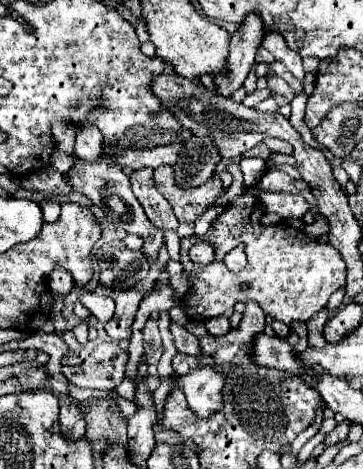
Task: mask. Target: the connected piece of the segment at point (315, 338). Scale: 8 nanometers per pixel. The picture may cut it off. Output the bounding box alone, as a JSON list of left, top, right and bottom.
[308,308,330,346]

